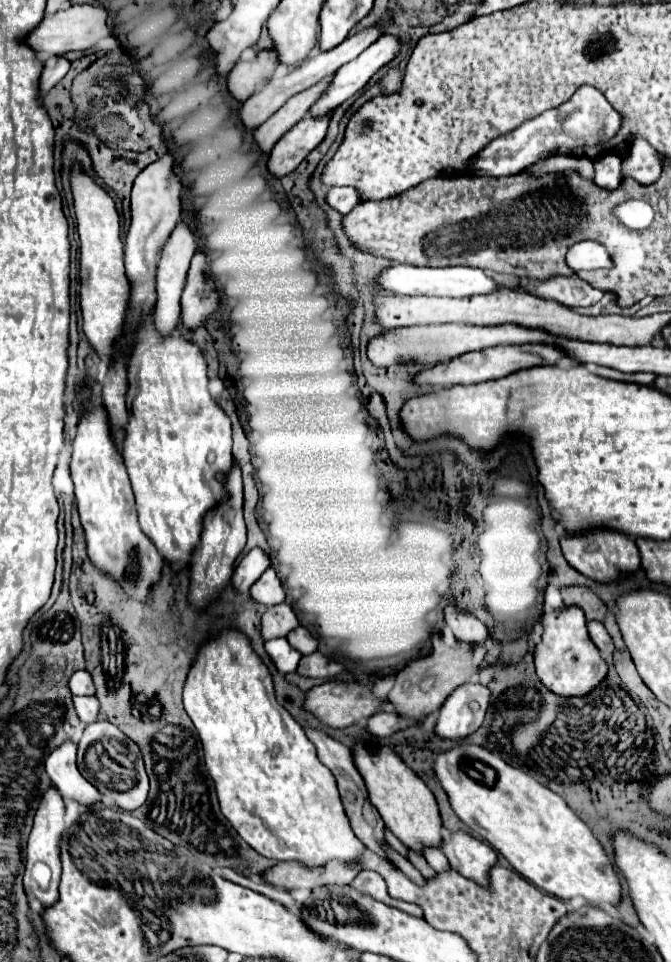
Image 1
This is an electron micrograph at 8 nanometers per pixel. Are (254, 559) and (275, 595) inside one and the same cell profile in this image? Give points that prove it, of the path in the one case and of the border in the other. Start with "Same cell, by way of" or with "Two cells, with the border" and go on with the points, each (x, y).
Two cells, with the border (249, 592), (250, 587), (261, 577), (261, 574), (263, 574), (263, 572), (265, 572), (267, 568), (272, 567)

